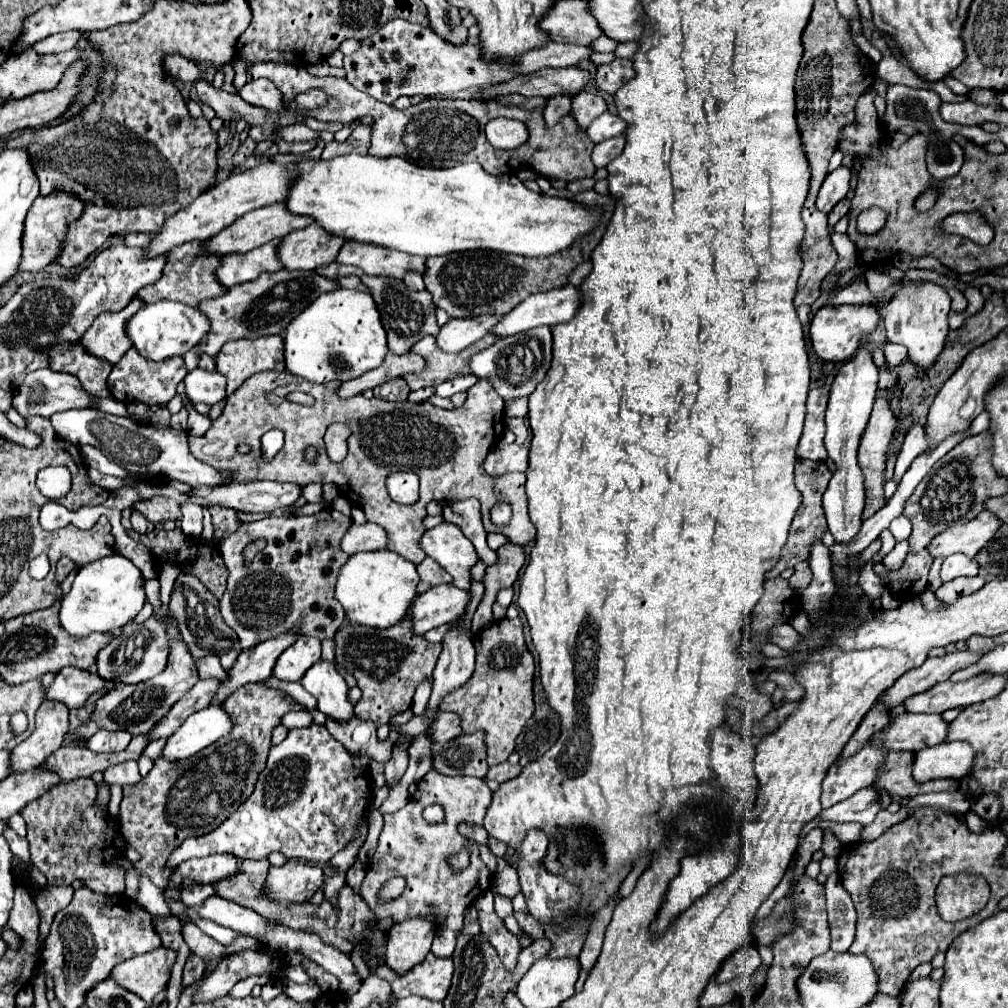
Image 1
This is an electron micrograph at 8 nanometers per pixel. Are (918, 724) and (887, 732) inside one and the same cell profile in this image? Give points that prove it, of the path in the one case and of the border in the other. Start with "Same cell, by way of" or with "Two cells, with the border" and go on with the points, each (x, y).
Same cell, by way of (902, 733)

